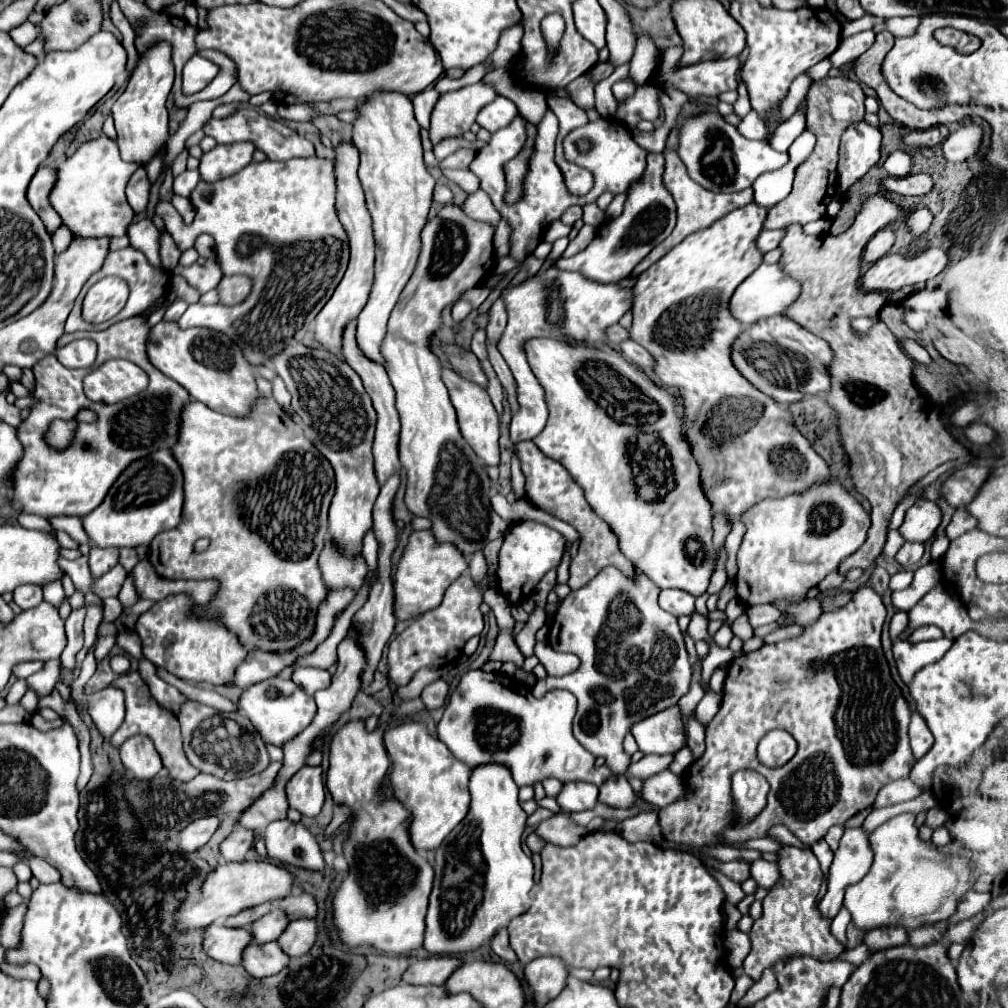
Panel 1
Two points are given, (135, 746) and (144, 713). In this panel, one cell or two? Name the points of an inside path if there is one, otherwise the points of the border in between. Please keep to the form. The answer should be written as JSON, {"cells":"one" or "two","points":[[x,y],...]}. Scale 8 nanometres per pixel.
{"cells":"two","points":[[119,748],[126,739],[134,735],[148,736],[154,742],[162,758],[164,769]]}

